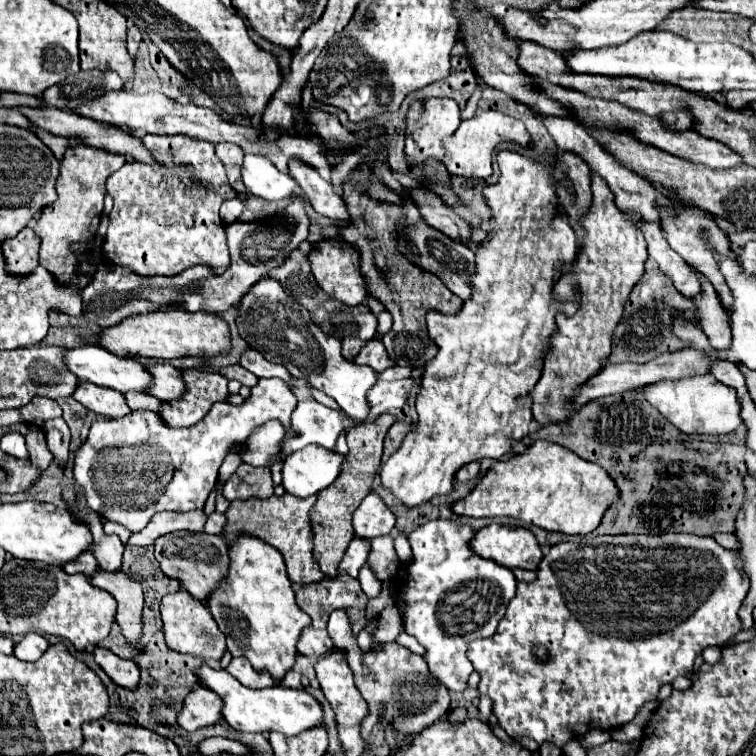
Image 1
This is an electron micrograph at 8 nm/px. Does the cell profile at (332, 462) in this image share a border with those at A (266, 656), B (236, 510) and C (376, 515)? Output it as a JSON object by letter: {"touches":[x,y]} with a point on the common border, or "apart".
{"A":"apart","B":{"touches":[299,496]},"C":"apart"}

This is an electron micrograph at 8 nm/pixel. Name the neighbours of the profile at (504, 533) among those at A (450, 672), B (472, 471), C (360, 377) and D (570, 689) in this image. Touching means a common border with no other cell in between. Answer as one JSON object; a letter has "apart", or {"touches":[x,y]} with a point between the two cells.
{"A":{"touches":[484,557]},"B":"apart","C":"apart","D":{"touches":[540,561]}}

